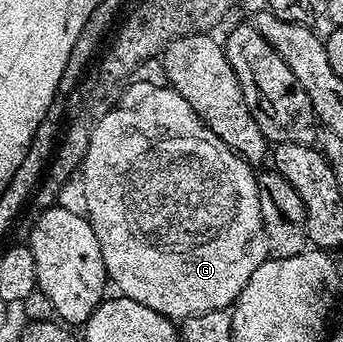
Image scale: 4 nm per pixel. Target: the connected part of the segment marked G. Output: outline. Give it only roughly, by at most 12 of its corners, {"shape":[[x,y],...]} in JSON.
{"shape":[[171,86],[96,122],[111,285],[173,320],[270,254],[257,175]]}

